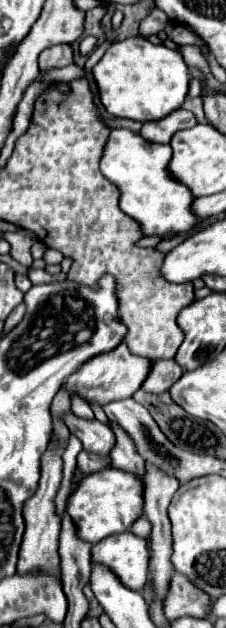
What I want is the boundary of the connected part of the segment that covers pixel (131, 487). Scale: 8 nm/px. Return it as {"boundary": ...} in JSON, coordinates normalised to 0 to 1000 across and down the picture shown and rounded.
{"boundary":[[[473,744],[358,763],[341,782],[305,791],[296,814],[341,836],[350,855],[394,865],[438,865],[482,852],[562,846],[633,820],[633,804],[633,766],[615,766],[588,753]]]}

